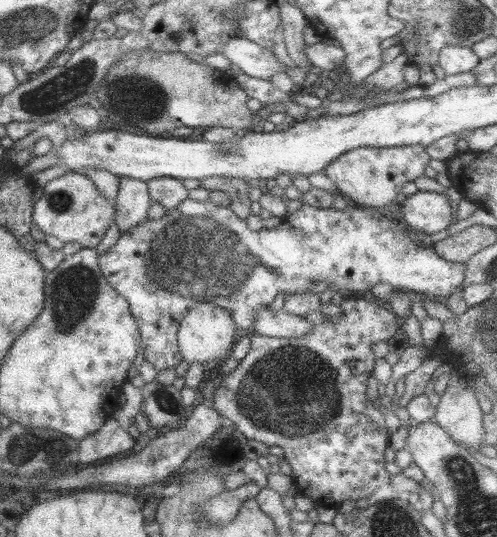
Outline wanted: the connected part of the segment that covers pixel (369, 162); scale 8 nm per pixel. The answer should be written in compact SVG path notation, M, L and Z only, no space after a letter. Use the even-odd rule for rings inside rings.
M417 144L393 148L355 148L333 160L323 173L352 206L386 213L389 204L400 202L403 198L402 187L421 177L429 162L426 148Z

